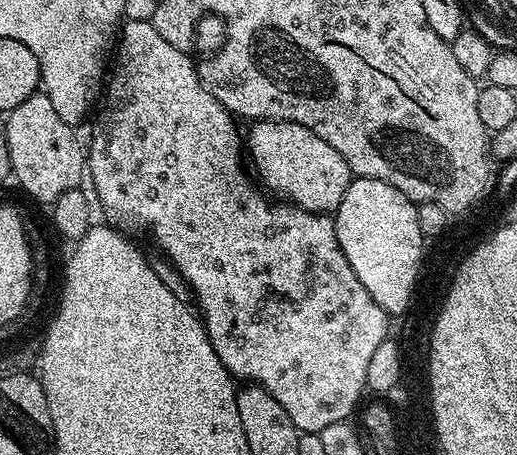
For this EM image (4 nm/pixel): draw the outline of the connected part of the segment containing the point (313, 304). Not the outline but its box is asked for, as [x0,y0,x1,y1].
[86,19,390,433]

